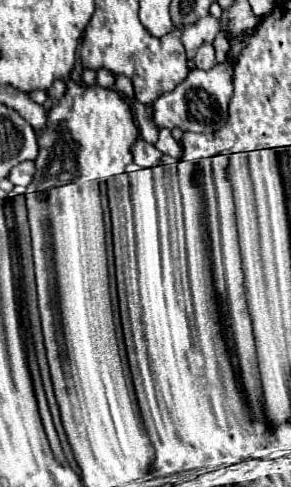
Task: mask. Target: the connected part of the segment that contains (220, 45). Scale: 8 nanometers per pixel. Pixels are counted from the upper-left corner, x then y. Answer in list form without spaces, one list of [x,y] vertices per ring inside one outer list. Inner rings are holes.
[[[220,31],[214,39],[214,49],[216,49],[216,57],[218,63],[224,63],[228,59],[230,53],[230,41],[228,41],[228,31]]]

